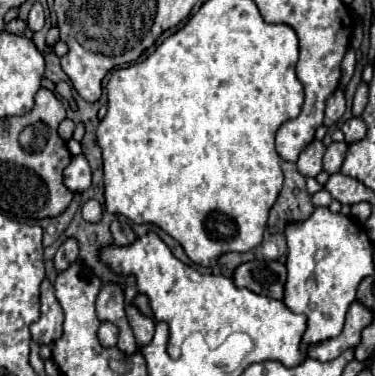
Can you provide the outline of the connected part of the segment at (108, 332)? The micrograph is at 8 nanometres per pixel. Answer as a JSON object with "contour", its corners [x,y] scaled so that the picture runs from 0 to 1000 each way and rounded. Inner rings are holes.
{"contour":[[[275,854],[269,870],[264,870],[264,886],[259,886],[264,891],[264,912],[275,923],[301,923],[312,912],[312,886],[317,886],[317,875],[301,859]]]}

